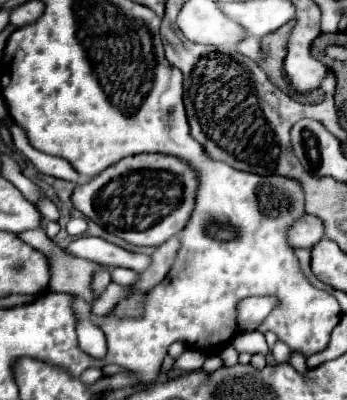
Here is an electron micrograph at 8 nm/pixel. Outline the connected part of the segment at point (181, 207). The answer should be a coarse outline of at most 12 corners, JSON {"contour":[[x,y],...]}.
{"contour":[[164,154],[122,158],[72,204],[134,246],[186,226],[198,182]]}

